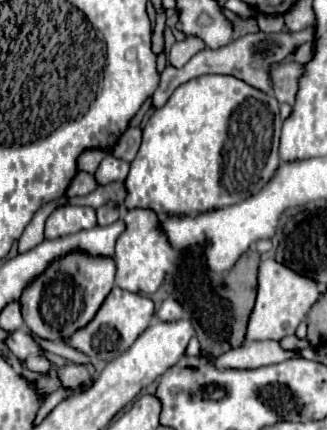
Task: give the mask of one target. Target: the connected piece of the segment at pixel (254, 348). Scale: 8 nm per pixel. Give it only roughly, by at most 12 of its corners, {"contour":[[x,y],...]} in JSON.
{"contour":[[254,341],[216,359],[216,367],[256,369],[298,357],[278,341]]}

